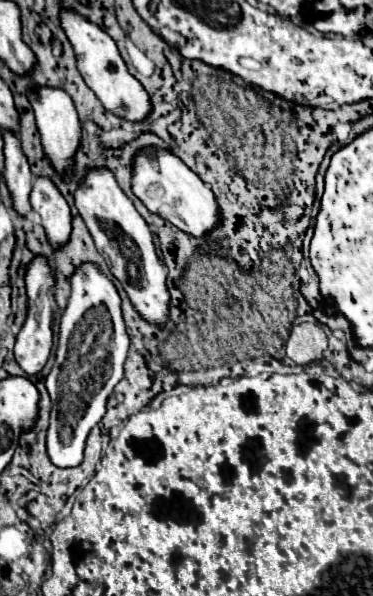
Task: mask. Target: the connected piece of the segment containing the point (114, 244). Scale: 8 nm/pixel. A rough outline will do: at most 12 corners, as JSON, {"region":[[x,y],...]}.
{"region":[[107,168],[75,206],[137,314],[165,328],[171,294],[151,228]]}

